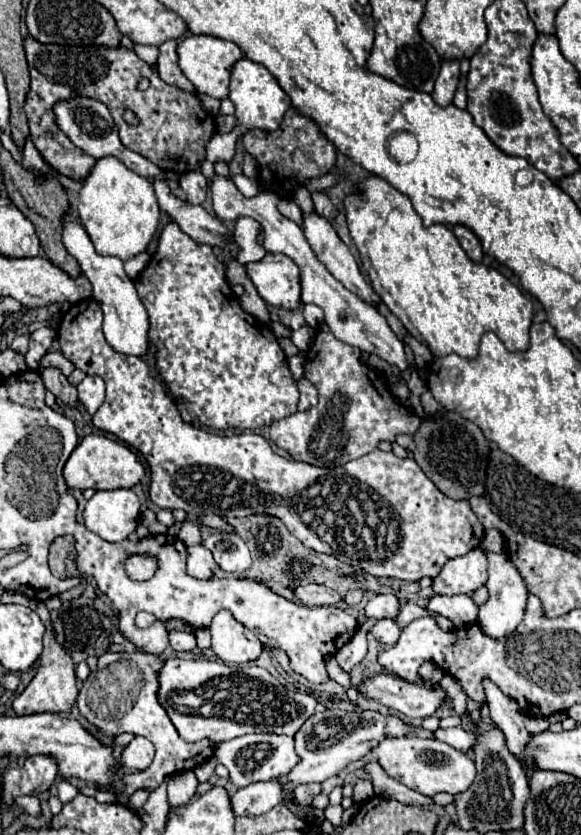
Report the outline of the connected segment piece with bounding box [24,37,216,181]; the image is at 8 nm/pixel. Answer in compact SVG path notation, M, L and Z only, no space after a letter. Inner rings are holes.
M28 37L28 39L24 41L24 51L26 51L26 61L28 61L28 67L30 67L30 91L28 91L28 95L26 95L26 103L24 103L24 111L26 111L26 115L28 115L28 123L30 123L30 139L32 139L32 143L36 145L36 149L42 153L44 161L46 161L48 165L52 165L54 169L58 169L62 175L82 181L82 179L86 179L86 175L90 173L90 169L92 169L92 165L94 165L94 161L96 161L96 159L88 157L86 153L82 153L82 151L80 151L80 149L78 149L72 141L68 141L68 137L66 137L66 135L64 135L64 133L56 127L56 123L54 123L52 105L54 105L56 101L60 101L60 99L68 99L68 97L74 97L74 95L86 95L86 97L92 97L92 99L102 101L102 103L110 109L110 113L112 113L112 117L114 117L114 121L116 121L116 125L118 125L118 129L120 129L120 141L122 141L128 149L132 149L132 151L140 153L142 157L150 159L150 161L152 161L154 165L158 165L162 171L174 171L174 173L184 175L184 173L188 173L188 171L198 171L198 169L200 169L200 161L206 157L204 147L206 147L206 143L210 141L210 137L214 135L214 131L216 131L214 117L212 117L212 115L208 115L208 113L202 109L202 105L200 105L200 101L198 101L198 97L196 97L194 93L186 93L186 91L182 91L182 89L178 89L178 87L174 87L174 85L164 83L164 81L158 77L158 73L156 73L156 71L152 71L152 67L150 67L148 63L144 63L142 59L138 59L138 55L136 55L132 49L128 49L128 47L124 47L124 45L118 45L118 47L86 47L86 53L84 53L84 55L82 55L82 53L62 53L62 49L60 49L60 47L56 47L56 45L42 45L42 43L34 41L32 37ZM142 77L148 77L148 79L150 79L150 87L148 87L146 91L140 91L140 89L136 87L136 85L138 85L138 79L142 79ZM126 109L130 109L130 111L134 111L134 113L136 113L136 117L140 119L140 123L138 123L138 125L128 125L128 123L124 121L122 113L124 113Z

